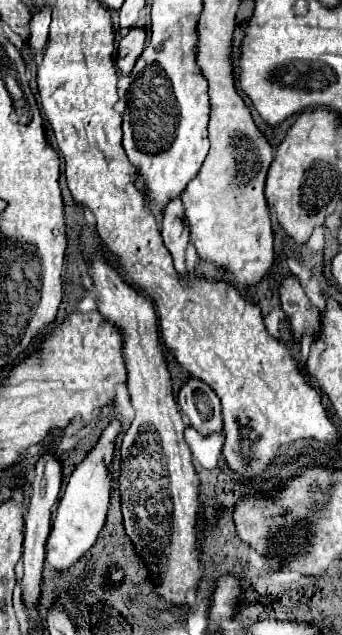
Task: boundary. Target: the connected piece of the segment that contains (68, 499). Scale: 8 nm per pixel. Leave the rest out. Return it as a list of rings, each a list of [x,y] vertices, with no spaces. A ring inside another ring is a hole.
[[[112,420],[110,426],[104,430],[100,442],[92,448],[92,452],[86,456],[86,460],[74,470],[70,476],[70,482],[66,486],[66,492],[58,504],[58,510],[52,520],[52,530],[48,538],[48,552],[46,552],[46,564],[54,570],[64,570],[80,560],[84,552],[90,550],[90,546],[96,542],[104,518],[108,512],[108,500],[110,500],[110,466],[112,466],[112,452],[114,452],[114,440],[120,434],[120,422]]]

